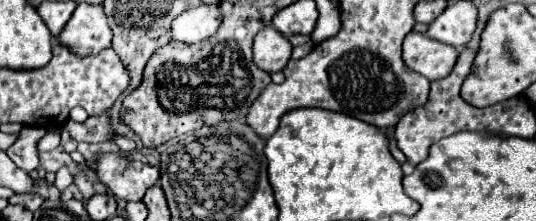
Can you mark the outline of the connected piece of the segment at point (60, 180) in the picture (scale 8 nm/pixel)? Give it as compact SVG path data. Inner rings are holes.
M61 166L61 168L55 172L55 186L57 186L59 190L65 190L71 182L73 182L73 176L69 174L67 166Z

